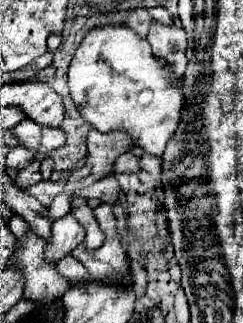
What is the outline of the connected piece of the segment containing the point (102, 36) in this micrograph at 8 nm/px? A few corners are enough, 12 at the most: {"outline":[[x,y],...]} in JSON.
{"outline":[[126,25],[84,35],[68,85],[102,133],[162,155],[180,81]]}

